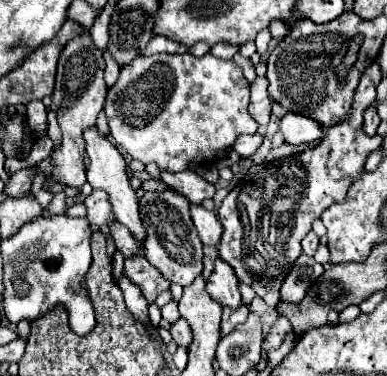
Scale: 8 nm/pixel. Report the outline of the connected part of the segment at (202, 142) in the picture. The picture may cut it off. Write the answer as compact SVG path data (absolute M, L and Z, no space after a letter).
M159 53L159 55L149 55L149 57L137 57L133 63L129 63L127 67L121 69L119 81L117 81L117 83L109 89L109 93L107 93L105 113L107 113L107 119L109 119L111 137L115 139L115 143L119 143L119 145L129 153L131 159L139 159L139 161L143 161L143 163L151 163L151 161L153 161L153 163L159 165L159 169L177 173L177 171L185 171L191 159L195 159L195 161L199 161L199 163L203 163L203 161L207 161L207 163L215 161L217 151L231 147L241 133L255 133L255 131L257 131L257 121L247 113L247 105L249 105L249 83L243 79L241 69L239 69L233 61L217 59L217 57L213 57L211 53L207 53L207 55L203 55L203 57L195 57L195 55L191 55L191 53L183 53L183 55Z

